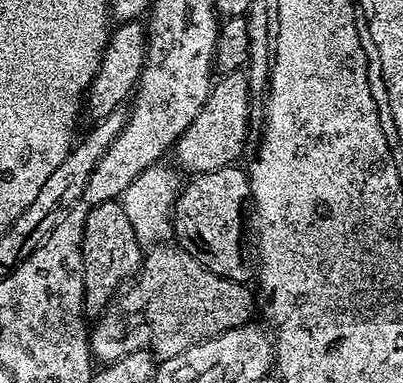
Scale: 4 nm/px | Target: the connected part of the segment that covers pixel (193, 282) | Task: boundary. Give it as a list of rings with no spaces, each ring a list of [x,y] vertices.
[[[158,243],[154,249],[145,254],[142,264],[133,278],[132,283],[127,284],[111,300],[108,308],[97,318],[98,321],[89,330],[90,352],[93,360],[98,363],[109,363],[120,360],[124,355],[134,353],[137,349],[149,350],[155,358],[165,359],[172,355],[180,355],[188,351],[196,343],[204,343],[208,339],[218,337],[224,331],[228,331],[237,325],[245,325],[251,320],[250,312],[256,309],[256,301],[245,288],[245,284],[229,281],[220,275],[212,275],[192,255],[188,255],[183,249],[171,247],[169,244]]]

